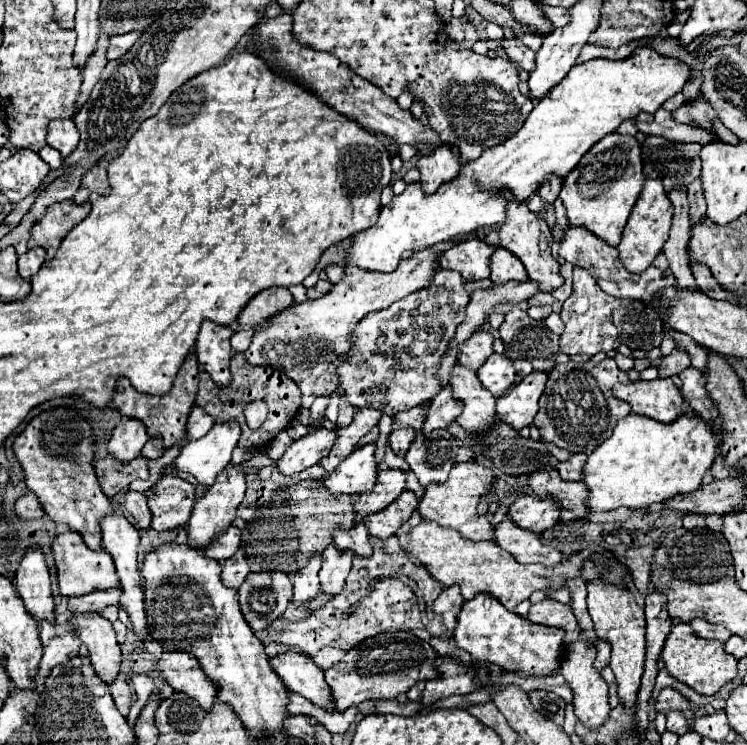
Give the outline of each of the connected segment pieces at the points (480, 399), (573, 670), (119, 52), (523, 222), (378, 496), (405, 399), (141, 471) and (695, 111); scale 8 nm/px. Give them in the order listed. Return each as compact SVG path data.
M454 365L450 375L452 395L464 403L462 415L456 419L468 433L486 431L496 415L496 397L490 391L484 391L476 371L462 365Z
M580 635L564 653L560 673L568 681L570 689L574 691L574 711L576 717L588 727L600 727L608 715L610 715L610 705L608 705L608 685L602 679L600 671L594 669L594 659L596 659L596 643L590 643L586 635Z
M130 31L124 35L114 35L110 39L110 47L108 47L108 61L120 59L124 53L128 53L140 35L142 35L142 31Z
M506 193L506 197L510 199L508 211L506 211L506 223L502 227L496 227L496 229L486 229L486 243L494 245L494 247L504 247L510 253L514 253L524 263L524 267L528 271L528 277L538 283L540 291L544 291L544 293L556 291L558 287L564 285L564 279L558 275L560 265L550 253L552 233L550 233L546 221L538 219L538 215L532 213L526 203L516 205L516 201L512 199L510 193Z
M380 469L374 491L358 497L354 503L354 513L362 521L366 515L386 509L402 491L406 491L406 473L398 469Z
M438 269L434 277L434 285L430 289L412 293L406 299L396 301L390 305L386 311L370 313L370 317L364 317L356 325L356 339L352 343L352 351L348 353L348 359L340 365L340 387L344 389L346 399L354 407L372 407L388 415L396 415L400 411L408 411L412 407L422 405L424 401L434 399L442 385L438 379L438 369L442 355L446 353L450 341L454 339L456 327L464 321L466 317L466 305L470 297L464 289L464 281L458 273L448 271L448 269Z
M104 457L94 463L94 473L102 491L108 497L114 497L122 489L128 487L136 479L146 480L149 476L148 459L136 457L128 465L122 465L114 457Z
M700 95L698 99L680 105L676 111L672 111L672 117L676 123L686 123L686 125L694 125L700 129L710 131L712 135L716 135L712 121L718 119L718 113L710 107L710 103Z

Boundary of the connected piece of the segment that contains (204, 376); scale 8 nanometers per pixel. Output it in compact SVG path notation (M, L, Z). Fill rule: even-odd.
M236 353L230 361L230 371L232 371L232 385L220 389L218 385L214 385L214 381L210 379L210 375L206 371L200 373L200 389L198 389L198 397L196 397L196 405L202 407L208 415L214 417L216 423L228 421L228 419L238 419L242 425L242 437L238 441L240 447L254 447L254 449L262 449L266 445L270 445L270 441L284 431L290 421L298 415L300 411L300 397L298 397L298 387L294 385L294 381L290 381L284 373L278 373L276 369L270 367L260 367L260 365L250 365L246 361L246 357L242 353ZM252 401L266 401L268 405L268 417L262 423L262 427L258 431L252 431L246 421L244 421L244 407Z

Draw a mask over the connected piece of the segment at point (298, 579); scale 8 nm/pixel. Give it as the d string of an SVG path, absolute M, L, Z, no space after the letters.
M316 555L302 571L296 571L294 575L290 575L292 585L294 585L292 601L296 607L310 603L320 593L320 581L318 581L320 563L322 563L322 557Z

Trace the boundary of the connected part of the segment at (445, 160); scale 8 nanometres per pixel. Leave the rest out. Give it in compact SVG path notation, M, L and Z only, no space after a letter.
M438 145L430 155L420 157L416 163L420 171L420 185L426 195L432 195L438 191L438 187L446 181L452 181L452 177L458 175L462 163L458 155L450 149L450 145Z

